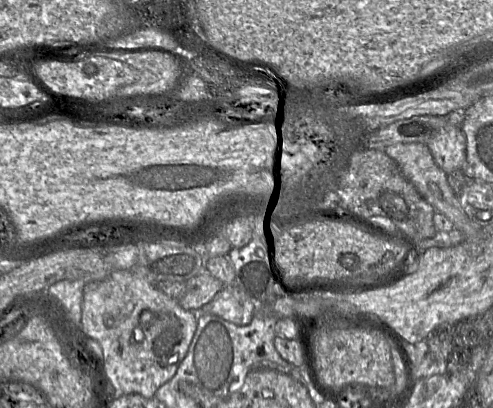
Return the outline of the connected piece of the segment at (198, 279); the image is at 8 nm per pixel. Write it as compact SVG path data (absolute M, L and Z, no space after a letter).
M205 271L186 281L186 293L178 300L185 310L201 311L221 290L223 284L220 280Z

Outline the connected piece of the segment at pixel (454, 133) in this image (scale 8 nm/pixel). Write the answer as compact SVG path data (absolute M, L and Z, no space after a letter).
M446 125L426 143L437 165L448 175L464 170L466 162L466 137L457 125Z

